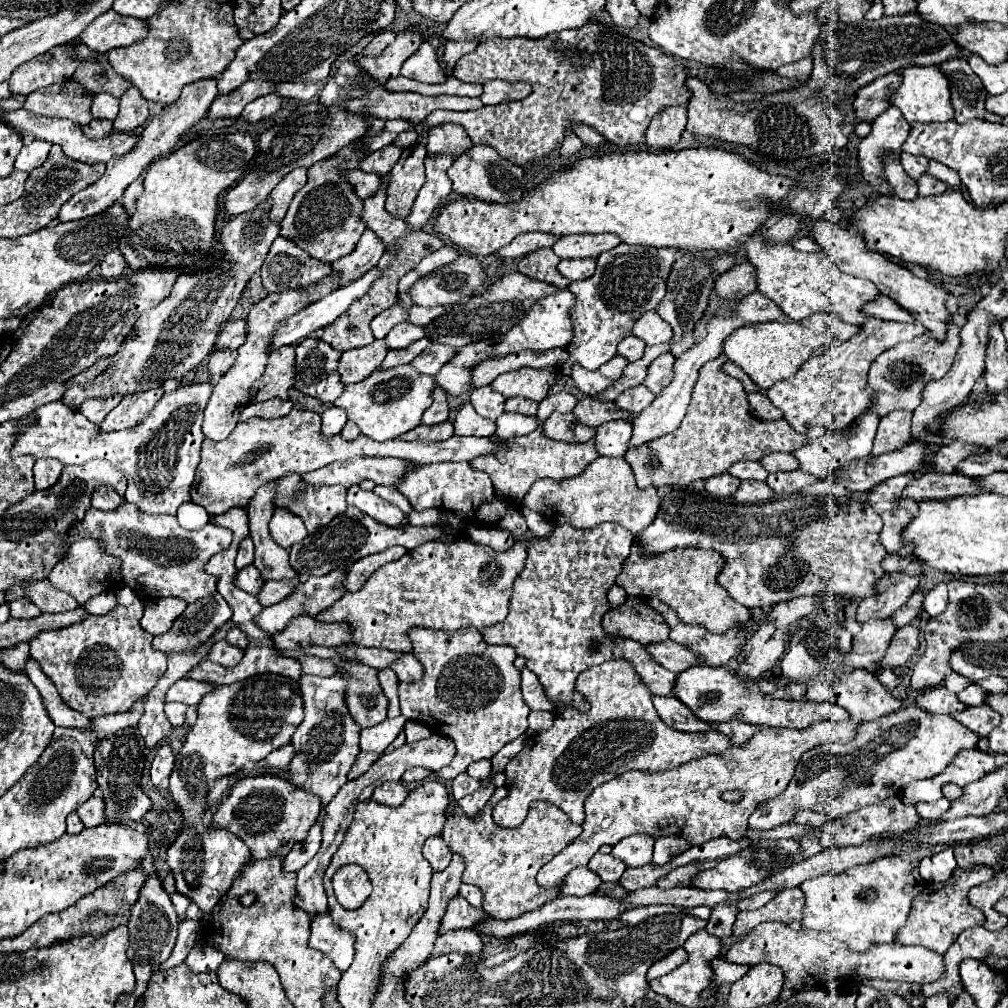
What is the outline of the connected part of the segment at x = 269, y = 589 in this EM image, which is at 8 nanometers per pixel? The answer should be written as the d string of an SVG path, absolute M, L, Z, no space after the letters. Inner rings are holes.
M294 577L294 579L280 579L280 581L266 581L266 585L262 587L258 601L262 607L270 607L282 599L286 599L296 585L302 583L302 577Z

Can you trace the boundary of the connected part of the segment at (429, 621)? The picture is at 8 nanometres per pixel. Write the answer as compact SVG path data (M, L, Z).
M460 535L454 543L428 541L428 543L422 543L422 547L414 547L414 555L406 553L398 561L392 561L392 563L386 563L384 567L380 567L366 581L366 587L362 587L356 593L346 593L332 607L318 613L316 619L322 623L350 625L354 645L410 653L412 651L412 643L408 639L410 627L456 631L456 629L462 629L468 625L482 629L482 627L490 627L494 623L504 621L508 615L512 583L520 575L524 561L526 561L526 545L518 539L504 553L498 553L486 545L476 545L466 535Z

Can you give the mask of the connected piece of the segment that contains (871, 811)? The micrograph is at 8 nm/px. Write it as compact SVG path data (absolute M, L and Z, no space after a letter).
M890 797L890 799L884 799L876 805L870 805L870 807L862 807L858 811L852 811L850 815L844 815L840 817L838 821L828 821L822 825L822 831L820 831L820 839L816 833L806 833L806 835L800 835L796 837L796 841L800 843L800 849L798 849L798 855L792 857L794 863L802 861L802 859L808 859L816 853L820 853L822 849L828 849L828 847L846 847L846 845L862 845L866 843L872 835L878 835L882 831L894 831L894 833L904 833L904 831L910 831L916 827L918 823L918 815L916 815L916 809L914 805L904 805L900 797Z

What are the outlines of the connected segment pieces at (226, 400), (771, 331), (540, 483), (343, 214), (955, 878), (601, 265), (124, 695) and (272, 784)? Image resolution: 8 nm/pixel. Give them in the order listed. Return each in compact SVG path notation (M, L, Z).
M330 273L328 277L324 277L316 285L310 285L310 287L298 289L298 291L288 289L288 291L282 291L282 293L272 293L272 295L268 295L266 299L258 301L252 307L252 311L248 315L248 341L240 349L237 349L238 356L235 363L214 386L211 398L206 405L204 425L202 425L202 431L204 431L206 437L220 441L220 439L226 439L234 431L234 427L238 423L238 417L240 417L240 411L248 405L250 387L264 371L264 365L266 365L266 359L268 359L268 341L274 333L274 325L278 321L282 321L284 317L290 317L290 315L298 313L300 309L304 309L306 305L310 305L310 303L322 299L324 295L332 293L338 287L338 281L340 281L340 277L336 273Z
M814 313L802 321L788 321L788 323L770 321L770 323L740 327L724 341L724 355L732 363L740 365L760 389L770 389L774 383L792 377L806 359L822 353L824 345L832 341L842 343L850 339L854 333L856 325L850 325L830 313Z
M598 457L584 469L584 473L576 477L564 481L538 479L524 497L524 505L530 507L532 511L538 511L552 525L570 523L574 527L588 529L604 521L614 521L636 535L654 521L654 515L658 513L660 507L660 499L654 487L648 489L636 487L632 467L624 459Z
M348 145L340 149L334 157L328 157L326 161L310 167L308 183L294 195L290 203L290 213L286 213L286 217L282 219L280 235L302 247L310 257L324 263L334 263L336 259L354 251L366 225L360 219L362 199L354 195L352 187L342 179L342 173L356 169L362 157L366 155Z
M974 867L970 871L956 869L946 883L926 883L926 887L914 897L910 915L906 923L900 927L896 941L904 945L922 945L934 953L944 953L964 929L984 923L982 911L970 905L968 891L970 887L988 881L992 875L994 871L990 867Z
M620 243L596 259L596 273L592 277L570 283L568 289L576 297L570 311L574 337L566 345L568 359L560 367L564 377L570 377L574 365L594 371L616 355L616 345L632 333L632 325L646 311L656 309L666 295L666 279L672 271L676 253L678 249L674 247L656 249Z
M120 585L116 589L116 599L118 605L106 615L88 615L82 623L74 623L58 631L42 631L42 635L30 639L30 657L40 663L46 677L56 685L62 701L70 709L86 715L88 719L130 711L134 703L146 697L150 689L158 683L158 679L166 673L166 653L156 651L152 647L154 635L140 627L144 603L134 595L128 585Z
M274 775L246 777L232 785L230 795L220 801L214 811L212 823L214 827L224 827L232 835L240 837L254 859L266 859L280 855L284 847L302 843L306 839L306 831L316 823L320 815L320 799L314 795L306 795L306 791L294 787L288 779L280 779Z

